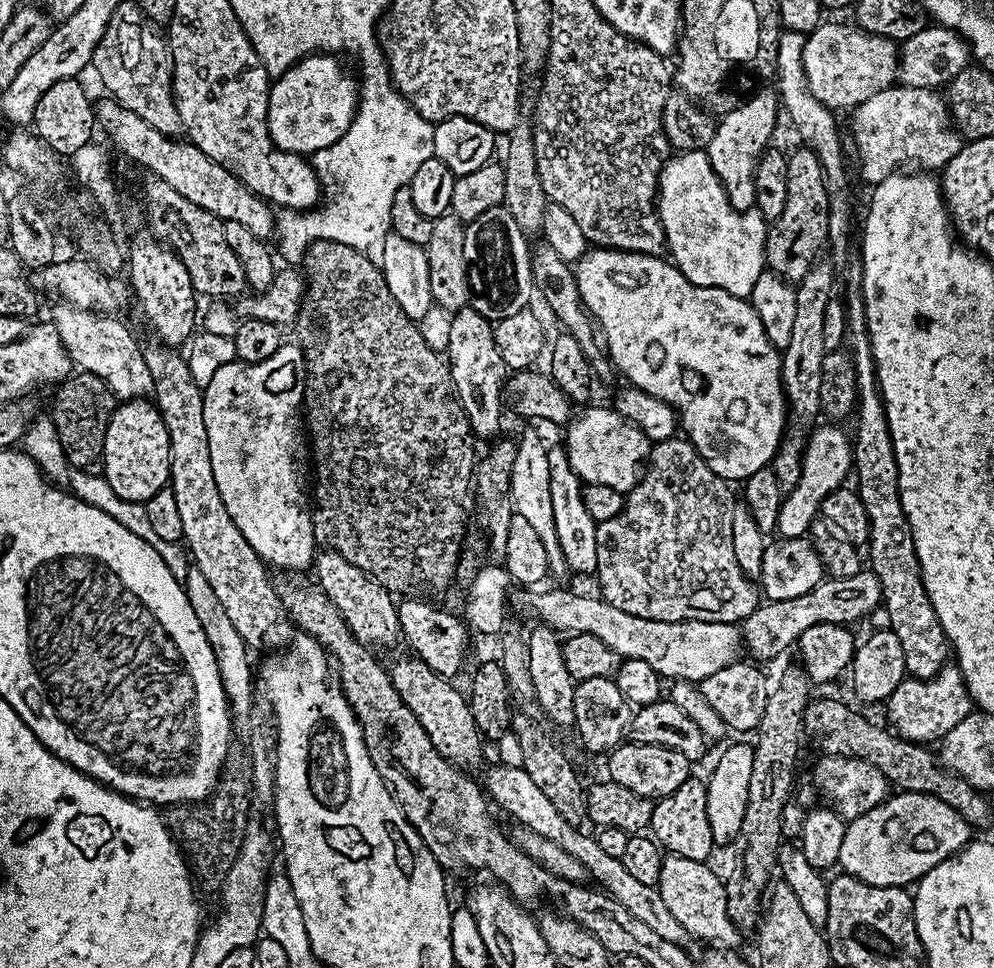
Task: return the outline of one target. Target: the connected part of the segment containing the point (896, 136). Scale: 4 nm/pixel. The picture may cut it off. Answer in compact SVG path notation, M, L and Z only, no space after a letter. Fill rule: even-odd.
M893 86L884 88L874 98L866 98L858 107L851 109L852 144L856 147L856 164L860 167L860 176L869 180L869 185L875 186L887 176L897 171L899 164L905 164L905 169L919 170L924 174L932 174L943 169L945 164L958 154L962 147L962 139L946 124L944 112L936 101L937 93L931 88L905 88Z

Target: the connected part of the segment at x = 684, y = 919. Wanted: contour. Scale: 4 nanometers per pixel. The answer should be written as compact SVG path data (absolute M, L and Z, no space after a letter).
M665 855L662 862L662 872L658 885L662 894L662 902L666 902L670 914L682 922L688 931L689 937L701 936L709 940L709 945L718 948L735 949L742 933L732 924L726 910L726 894L724 893L724 880L708 869L703 863L692 861L681 856Z

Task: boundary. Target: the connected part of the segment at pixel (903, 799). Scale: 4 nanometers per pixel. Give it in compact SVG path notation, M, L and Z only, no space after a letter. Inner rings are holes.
M897 791L889 795L883 804L879 804L874 810L862 814L847 825L842 838L839 861L841 866L844 866L843 871L847 875L856 876L868 884L883 888L908 886L908 883L911 885L930 870L934 870L934 866L955 856L973 839L971 830L973 831L969 821L965 820L959 812L954 811L946 802L933 796L920 796L917 792Z

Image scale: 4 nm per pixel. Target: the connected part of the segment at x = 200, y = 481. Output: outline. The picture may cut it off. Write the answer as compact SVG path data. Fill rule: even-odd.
M150 346L144 348L146 366L150 366L150 374L154 374L154 403L164 419L166 434L170 438L170 487L178 502L179 517L182 518L183 543L190 553L191 563L206 576L207 582L214 590L215 597L222 602L226 617L230 618L235 630L248 646L254 644L287 645L294 636L294 625L276 593L277 585L268 577L269 569L260 555L246 542L242 530L234 522L234 518L226 510L222 502L222 494L218 490L218 482L214 478L214 466L210 462L210 438L206 434L206 414L204 413L204 393L201 385L194 382L190 374L190 366L179 351L168 346Z

